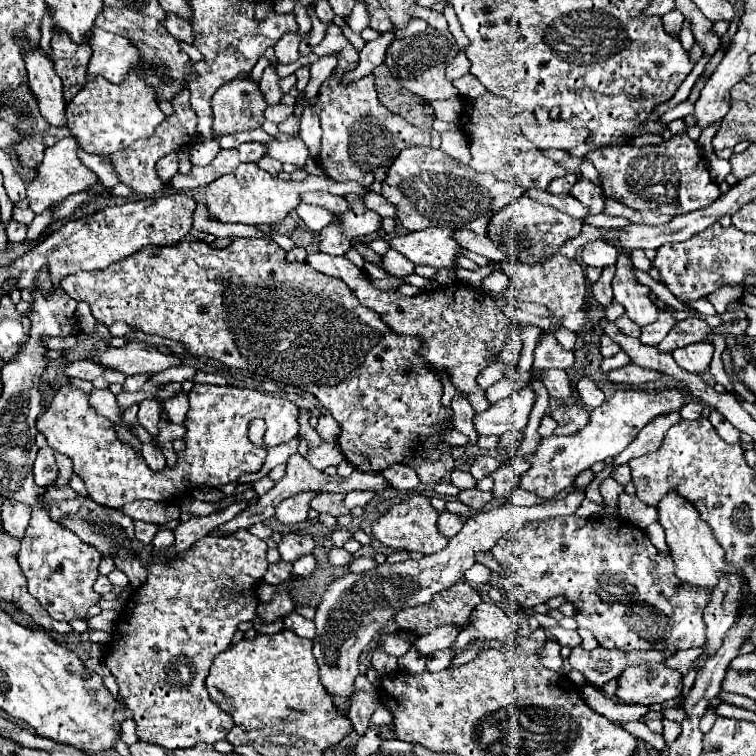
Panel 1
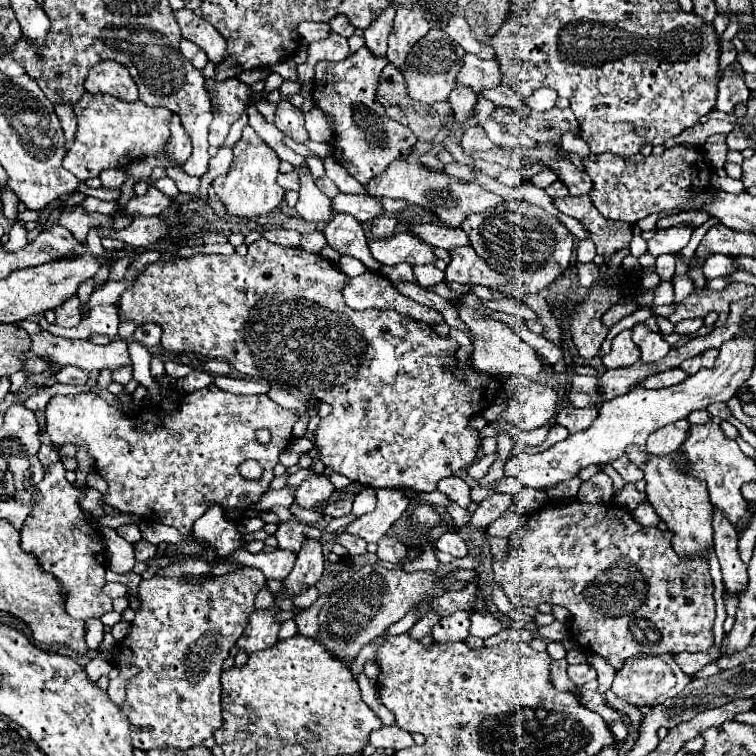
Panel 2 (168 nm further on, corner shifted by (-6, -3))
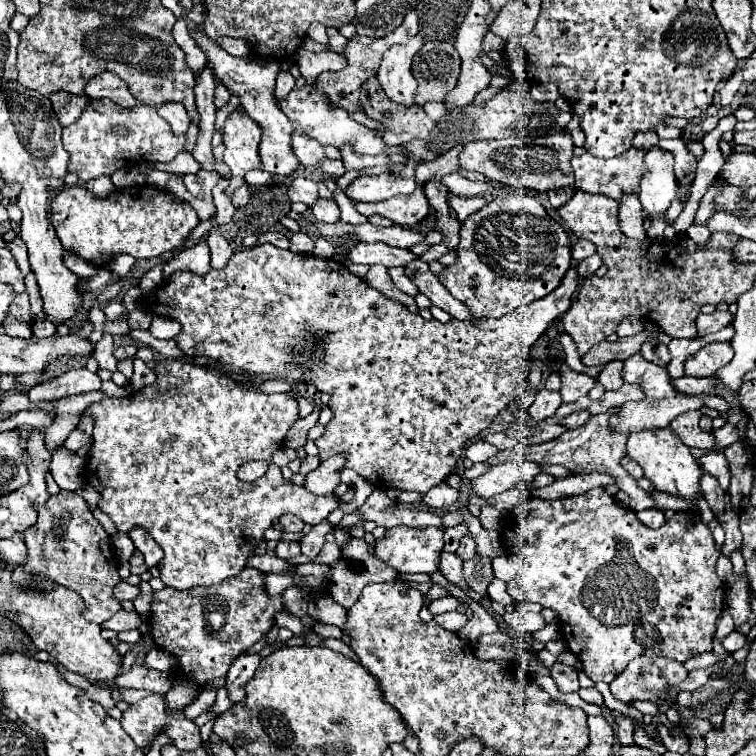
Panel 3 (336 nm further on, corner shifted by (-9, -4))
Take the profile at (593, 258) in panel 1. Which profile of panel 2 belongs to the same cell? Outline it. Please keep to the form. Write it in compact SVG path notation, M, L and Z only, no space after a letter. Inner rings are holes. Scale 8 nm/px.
M582 240L578 244L576 258L578 258L578 262L594 262L594 258L596 258L596 246L594 246L594 242L592 240Z

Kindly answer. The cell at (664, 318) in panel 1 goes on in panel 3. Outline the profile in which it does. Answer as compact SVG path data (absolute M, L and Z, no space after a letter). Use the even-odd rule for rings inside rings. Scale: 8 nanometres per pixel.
M715 311L711 315L699 315L697 317L697 333L703 337L703 335L709 335L709 333L717 333L719 329L727 327L733 323L733 315L729 311Z

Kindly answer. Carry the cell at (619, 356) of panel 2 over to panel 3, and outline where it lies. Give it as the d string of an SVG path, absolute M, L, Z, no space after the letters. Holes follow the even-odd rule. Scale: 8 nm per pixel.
M611 361L611 363L607 363L605 369L599 373L597 383L601 383L605 387L605 391L619 389L623 385L621 369L623 369L623 361Z

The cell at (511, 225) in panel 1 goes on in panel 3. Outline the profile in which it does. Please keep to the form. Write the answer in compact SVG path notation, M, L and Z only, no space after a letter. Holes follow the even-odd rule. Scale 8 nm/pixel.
M507 193L501 195L493 201L489 201L483 209L477 213L469 215L459 233L459 245L457 245L457 259L453 265L447 265L439 279L445 285L445 289L465 303L469 311L475 317L501 317L525 303L533 303L545 295L549 295L557 285L561 283L563 275L571 267L571 239L569 235L563 233L551 233L547 231L547 211L543 209L541 203L531 199L529 195L517 195L517 193Z

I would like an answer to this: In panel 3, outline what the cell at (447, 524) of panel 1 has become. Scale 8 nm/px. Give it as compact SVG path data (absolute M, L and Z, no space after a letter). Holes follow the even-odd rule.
M441 553L441 559L439 559L439 573L453 585L457 585L459 589L463 589L467 593L469 599L481 603L483 597L479 593L475 593L473 589L469 589L469 585L465 583L465 577L463 577L463 561L453 555L453 553Z

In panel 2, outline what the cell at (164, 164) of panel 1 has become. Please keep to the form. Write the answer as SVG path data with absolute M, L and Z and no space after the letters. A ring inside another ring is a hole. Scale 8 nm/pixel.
M174 114L172 120L170 120L170 146L168 146L168 158L172 158L178 166L182 166L188 158L190 158L190 152L192 152L192 144L190 144L190 138L186 136L182 124L180 124L180 118Z

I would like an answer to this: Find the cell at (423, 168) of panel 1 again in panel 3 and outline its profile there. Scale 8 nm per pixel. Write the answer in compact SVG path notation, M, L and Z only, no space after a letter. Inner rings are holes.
M389 173L377 175L377 177L361 175L349 183L349 187L345 189L345 195L353 203L377 203L377 201L385 201L385 199L401 195L401 193L403 195L413 193L417 187L419 185L415 183L413 177L411 179L393 179L393 177L389 177Z

